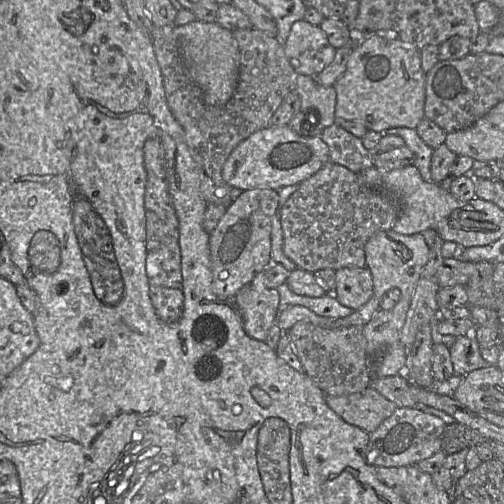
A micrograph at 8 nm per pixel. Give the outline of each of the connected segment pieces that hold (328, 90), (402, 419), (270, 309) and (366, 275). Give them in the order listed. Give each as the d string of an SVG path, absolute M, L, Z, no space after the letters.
M298 74L295 90L301 99L301 111L308 115L309 111L317 114L317 128L309 136L319 136L322 130L336 122L336 91L333 86L323 86L316 77Z
M397 407L393 414L369 434L365 459L375 467L401 467L416 465L442 450L442 435L446 423L439 417L417 408Z
M264 271L242 287L233 300L246 334L266 342L271 329L278 325L281 304L277 289L266 286Z
M341 268L335 271L333 295L353 311L361 308L373 296L373 278L367 268Z

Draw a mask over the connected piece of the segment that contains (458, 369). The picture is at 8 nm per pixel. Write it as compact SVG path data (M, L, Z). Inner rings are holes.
M474 330L471 334L456 338L455 343L450 347L450 357L454 373L462 377L488 365L481 356Z

